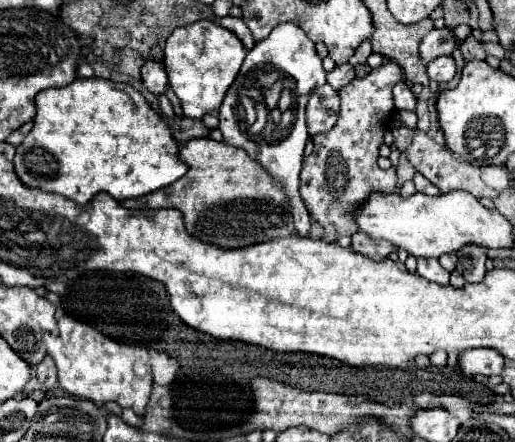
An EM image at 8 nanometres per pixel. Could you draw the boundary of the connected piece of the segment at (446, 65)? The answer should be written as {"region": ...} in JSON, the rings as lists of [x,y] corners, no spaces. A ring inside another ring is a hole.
{"region":[[[441,55],[435,61],[431,61],[427,67],[429,79],[433,79],[437,83],[451,81],[455,77],[455,73],[457,73],[457,67],[455,67],[455,59],[451,55]]]}

